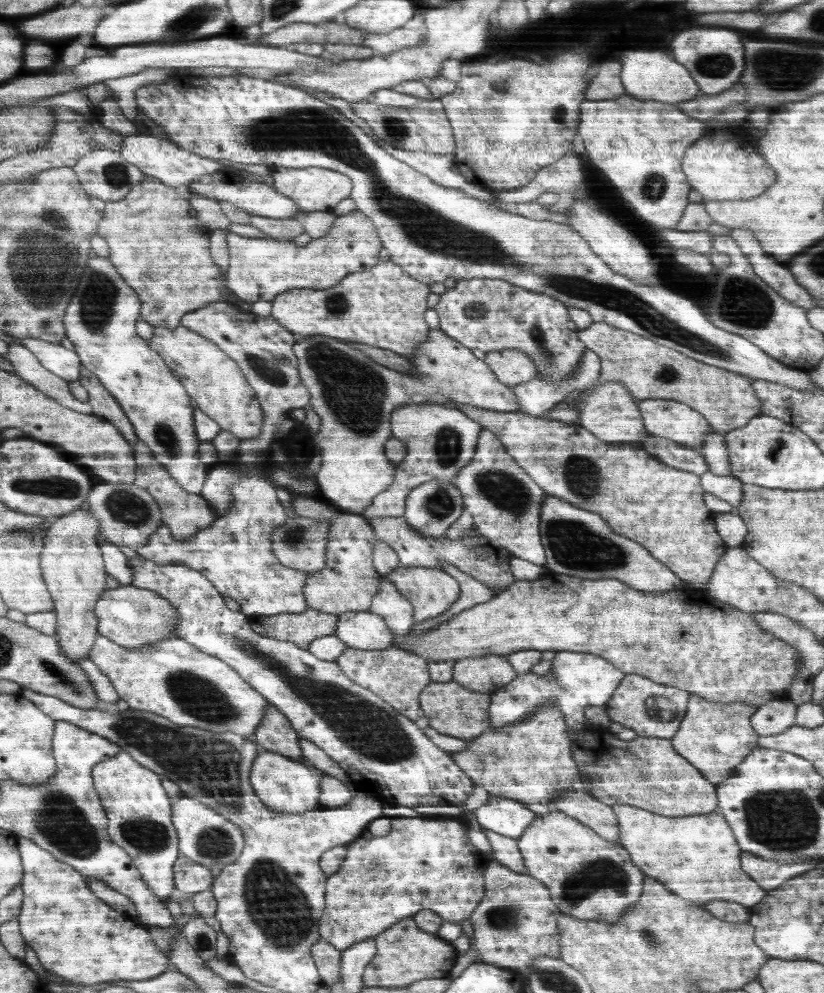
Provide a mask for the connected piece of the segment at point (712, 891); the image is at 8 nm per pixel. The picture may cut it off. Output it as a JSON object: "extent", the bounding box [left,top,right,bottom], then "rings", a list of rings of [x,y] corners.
{"extent":[613,805,768,909],"rings":[[[615,805],[613,811],[616,812],[617,824],[621,830],[620,844],[629,851],[634,866],[640,868],[645,876],[660,882],[680,898],[686,898],[700,907],[704,907],[710,900],[726,900],[726,902],[742,904],[749,909],[760,904],[768,893],[742,870],[740,844],[728,820],[719,812],[690,816],[666,816],[629,805]]]}

